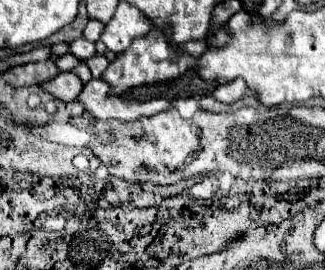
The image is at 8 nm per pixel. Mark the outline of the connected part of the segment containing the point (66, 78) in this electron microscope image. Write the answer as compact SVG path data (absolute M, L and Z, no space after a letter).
M61 72L55 80L41 84L41 88L45 92L51 92L55 98L59 98L63 102L75 102L83 90L83 82L73 72Z

